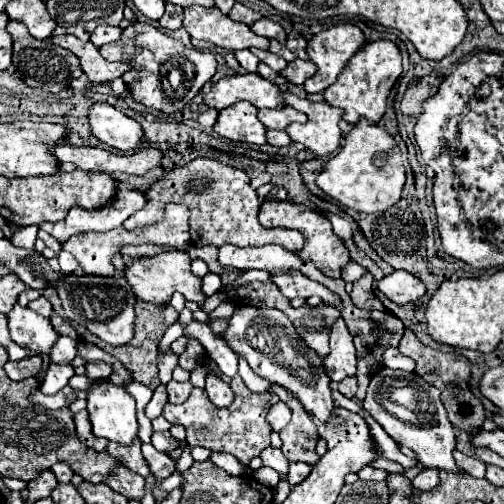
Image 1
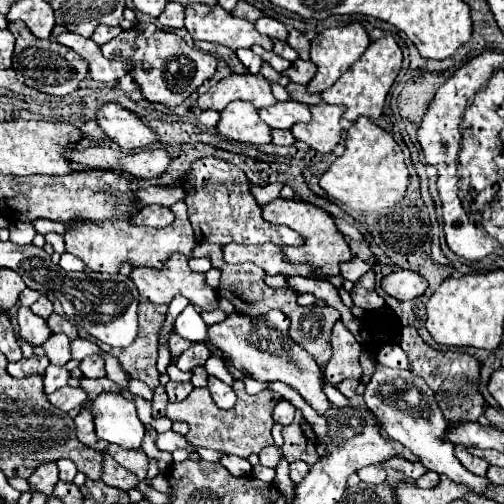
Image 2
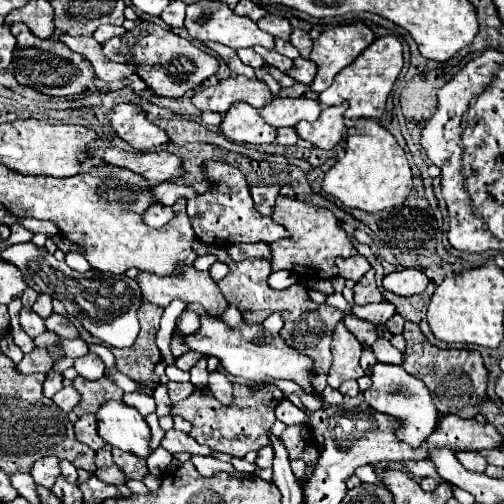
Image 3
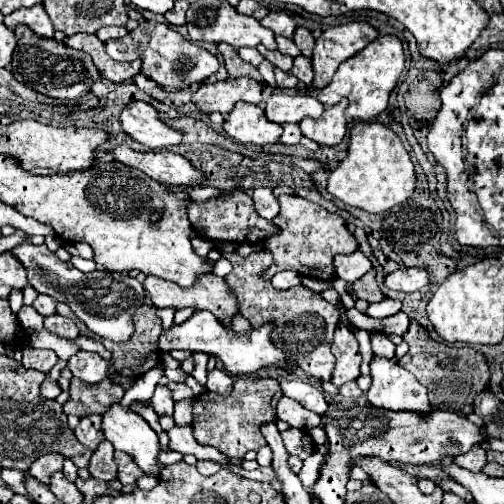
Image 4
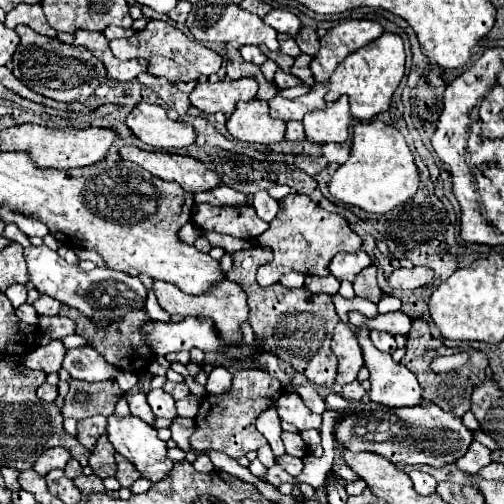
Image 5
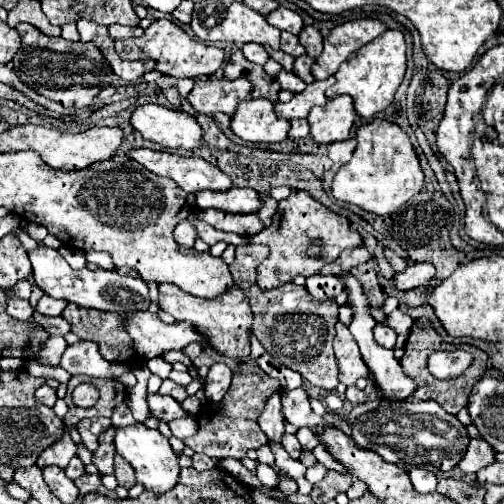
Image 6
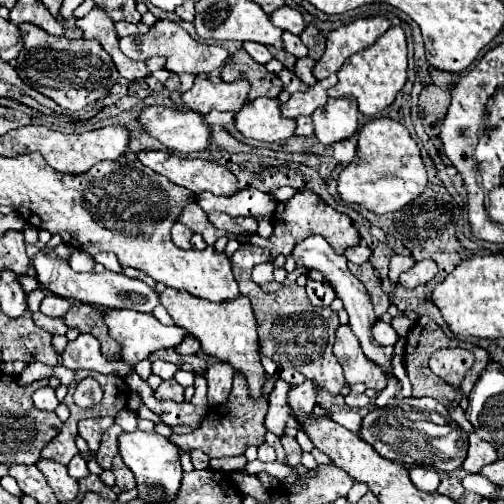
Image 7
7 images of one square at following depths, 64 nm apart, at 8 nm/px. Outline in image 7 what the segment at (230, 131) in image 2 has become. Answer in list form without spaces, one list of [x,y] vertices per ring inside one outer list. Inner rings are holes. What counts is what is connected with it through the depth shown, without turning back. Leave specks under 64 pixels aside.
[[[256,98],[254,102],[246,102],[244,108],[236,114],[236,128],[248,138],[256,138],[256,140],[264,140],[264,142],[286,140],[286,138],[294,136],[296,120],[284,118],[280,112],[280,106],[282,106],[282,102],[278,98]]]

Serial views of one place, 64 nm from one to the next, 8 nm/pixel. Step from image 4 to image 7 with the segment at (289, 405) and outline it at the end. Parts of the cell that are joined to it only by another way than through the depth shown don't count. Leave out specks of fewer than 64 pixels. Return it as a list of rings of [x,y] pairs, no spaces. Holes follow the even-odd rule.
[[[306,380],[300,386],[294,386],[292,392],[288,392],[288,404],[292,408],[294,416],[300,414],[312,414],[316,406],[316,396],[318,396],[320,386],[314,380]]]

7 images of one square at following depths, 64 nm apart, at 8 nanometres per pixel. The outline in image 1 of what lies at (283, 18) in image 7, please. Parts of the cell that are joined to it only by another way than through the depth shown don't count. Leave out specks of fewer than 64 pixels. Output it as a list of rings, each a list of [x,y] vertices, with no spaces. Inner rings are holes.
[[[262,18],[262,20],[254,22],[254,24],[252,24],[252,30],[254,30],[256,34],[260,34],[260,36],[276,38],[276,40],[280,40],[282,44],[286,42],[286,32],[284,32],[284,28],[282,28],[278,22],[270,20],[270,18]]]

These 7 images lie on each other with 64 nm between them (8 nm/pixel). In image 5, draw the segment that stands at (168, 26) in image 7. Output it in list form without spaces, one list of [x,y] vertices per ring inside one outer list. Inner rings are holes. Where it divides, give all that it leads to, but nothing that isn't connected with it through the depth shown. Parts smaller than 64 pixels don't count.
[[[150,20],[144,30],[140,30],[136,36],[132,36],[128,40],[126,38],[112,40],[110,50],[120,60],[132,60],[132,58],[148,60],[148,72],[154,76],[164,76],[170,82],[198,80],[200,76],[216,74],[222,66],[222,56],[216,50],[206,48],[196,40],[190,40],[182,30],[174,28],[172,24],[168,24],[164,20]]]

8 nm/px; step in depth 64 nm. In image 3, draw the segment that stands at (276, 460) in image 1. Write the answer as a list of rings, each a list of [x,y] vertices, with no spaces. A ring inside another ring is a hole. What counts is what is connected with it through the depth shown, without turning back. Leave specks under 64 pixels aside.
[[[272,446],[260,448],[258,450],[258,458],[256,458],[256,466],[260,466],[260,468],[272,468],[272,458],[274,458]]]

